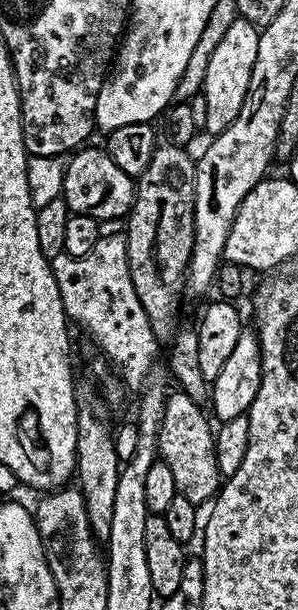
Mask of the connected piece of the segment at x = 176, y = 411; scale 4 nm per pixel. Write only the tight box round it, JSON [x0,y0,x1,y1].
[158,391,221,505]

